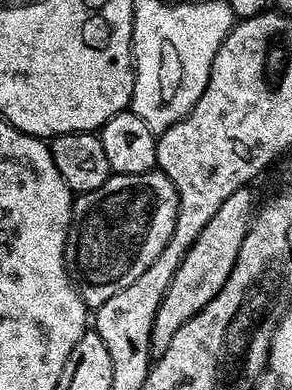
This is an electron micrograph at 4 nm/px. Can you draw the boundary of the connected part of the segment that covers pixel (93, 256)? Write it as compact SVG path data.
M154 170L143 174L111 173L102 187L77 195L70 231L66 233L66 270L87 307L102 306L108 296L116 296L120 288L128 288L128 284L137 280L148 264L160 256L164 244L168 244L178 219L178 193L166 174L159 173L158 178L155 176Z

